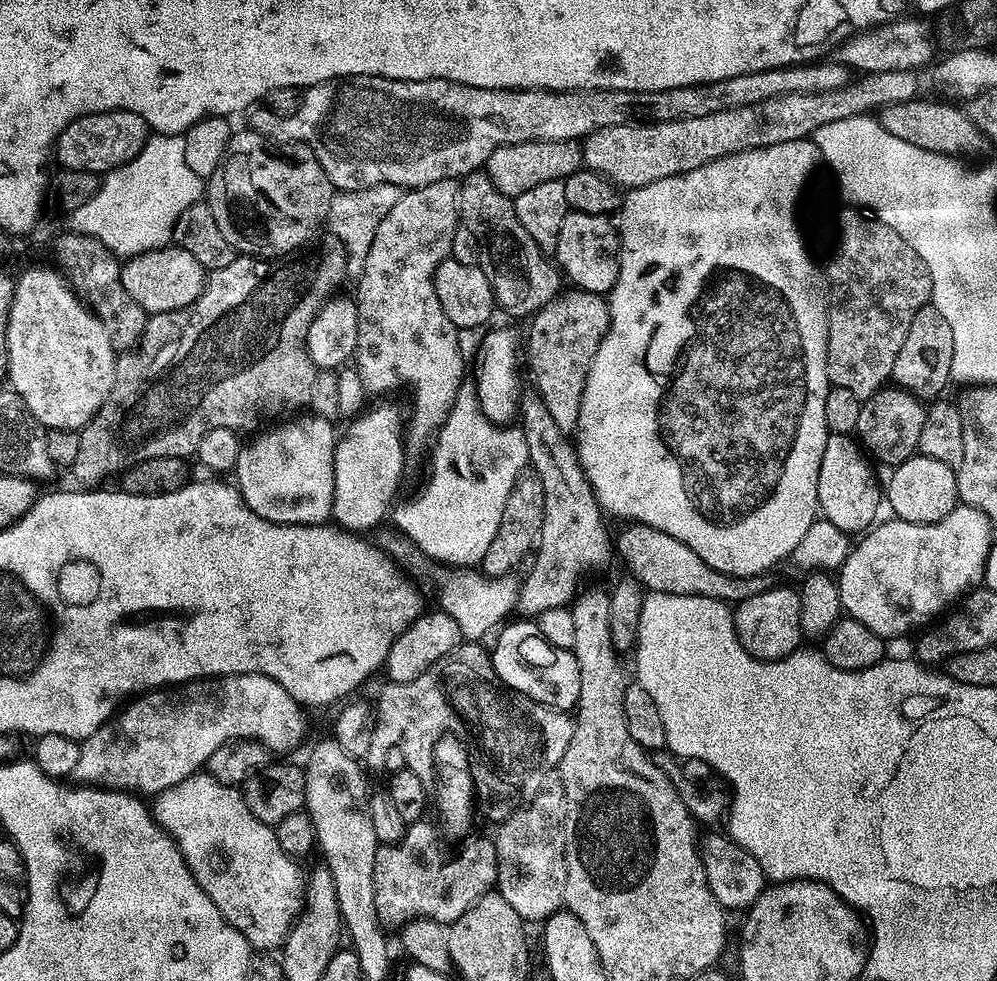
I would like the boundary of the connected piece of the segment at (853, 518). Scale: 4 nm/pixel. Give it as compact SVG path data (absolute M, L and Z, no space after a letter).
M829 435L826 450L822 454L822 466L818 470L818 508L823 519L829 520L838 530L849 534L864 534L877 523L876 515L882 508L882 484L876 481L872 473L869 457L862 451L861 445L851 435Z

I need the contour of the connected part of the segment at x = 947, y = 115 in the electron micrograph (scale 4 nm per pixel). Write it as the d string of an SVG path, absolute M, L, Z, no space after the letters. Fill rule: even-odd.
M917 98L906 102L894 102L879 109L880 125L894 138L902 138L902 142L910 142L910 146L918 146L922 150L941 152L944 156L957 157L960 152L968 152L976 144L978 129L967 111L955 108L952 104L939 104L936 100Z

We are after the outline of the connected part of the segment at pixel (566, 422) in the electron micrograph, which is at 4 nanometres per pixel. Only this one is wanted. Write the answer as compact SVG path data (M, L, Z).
M569 287L541 303L531 317L528 328L528 372L532 375L535 391L550 409L558 430L575 433L578 410L582 406L582 390L594 354L608 332L607 299L601 293Z

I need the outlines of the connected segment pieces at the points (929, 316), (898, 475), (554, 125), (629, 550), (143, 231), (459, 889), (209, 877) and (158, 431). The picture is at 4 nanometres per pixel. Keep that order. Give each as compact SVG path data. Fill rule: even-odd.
M926 306L914 314L914 322L910 322L910 330L906 330L906 342L902 342L898 358L894 358L892 380L896 388L912 393L921 401L935 401L952 380L953 358L954 334L950 334L950 325L936 308Z
M919 454L895 465L891 469L892 477L886 480L886 504L892 507L891 515L897 520L905 520L911 524L933 524L942 522L946 514L958 507L960 495L956 481L956 469L946 466L946 462L938 462L934 458L926 458Z
M805 62L794 64L790 68L771 68L765 72L754 74L738 74L738 78L726 78L722 82L710 82L709 84L695 84L694 86L674 86L670 90L642 90L631 92L630 90L596 90L594 92L547 92L545 88L479 88L478 86L466 86L449 80L391 80L381 76L345 76L338 80L327 80L321 84L311 84L303 89L300 97L298 111L290 114L290 118L277 120L266 110L252 110L247 113L249 129L255 130L262 136L268 137L273 144L304 144L315 152L320 159L322 170L330 178L333 189L342 192L353 192L379 184L393 184L405 190L421 188L430 182L442 182L443 180L459 181L471 172L481 171L487 165L490 154L502 146L521 144L522 142L558 142L559 140L583 141L585 136L591 132L602 130L606 126L622 126L633 122L647 122L657 124L658 122L670 122L682 118L702 118L705 114L718 114L718 110L730 110L738 106L754 106L754 102L762 102L766 98L781 96L787 92L821 92L822 90L838 90L843 88L850 79L850 72L845 65L839 62L832 64L820 64L821 62Z
M637 524L629 525L627 528L629 530L624 531L619 540L617 537L616 550L617 552L619 550L629 567L627 568L629 573L651 592L714 598L723 600L729 606L735 606L742 600L749 600L758 594L769 592L774 586L774 580L771 580L771 575L768 574L759 576L722 574L706 566L706 562L702 562L702 558L698 558L698 554L694 554L690 546L678 542L676 538L665 534L664 531Z
M153 135L144 144L142 151L129 164L107 173L100 181L100 189L86 206L70 213L71 231L83 236L98 238L121 258L140 256L143 252L153 252L156 248L171 245L181 217L193 208L205 195L205 181L190 166L186 166L186 150L183 135Z
M422 819L407 825L407 832L401 840L377 847L374 854L374 910L385 929L399 929L411 920L421 918L436 920L441 926L450 925L462 918L478 898L496 888L496 846L491 839L474 840L465 846L456 860L444 861L444 852L436 837L437 825L428 823L427 819Z
M207 774L187 776L155 797L150 811L160 829L176 843L200 889L207 894L210 902L214 902L214 906L218 906L218 914L222 914L222 918L234 926L234 930L241 932L253 949L279 949L296 923L296 917L304 911L306 872L278 846L275 827L258 822L258 818L250 814L241 789L220 784Z
M331 234L321 235L319 240L320 244L313 243L311 247L301 251L299 254L289 254L283 258L272 258L267 262L257 262L252 258L238 258L234 262L230 262L230 266L226 266L217 272L212 272L207 277L204 293L190 307L182 310L170 310L169 312L154 312L149 315L144 332L140 335L140 343L136 345L134 350L125 351L116 357L116 377L106 402L102 402L102 406L92 415L92 421L79 429L78 454L74 458L70 469L70 475L80 483L77 485L103 485L100 484L103 480L108 480L111 476L113 478L119 477L127 472L128 469L133 468L138 462L146 462L150 458L166 458L167 456L191 457L196 451L202 434L206 434L212 428L229 428L230 431L237 434L245 434L244 432L252 434L265 422L272 422L285 414L292 414L297 410L307 409L304 407L309 407L312 404L312 392L316 388L318 369L315 362L308 356L306 334L310 330L310 322L314 322L320 307L327 302L329 296L339 289L336 287L343 282L344 275L349 275L350 272L348 255L342 246L342 242L338 242L338 238Z

